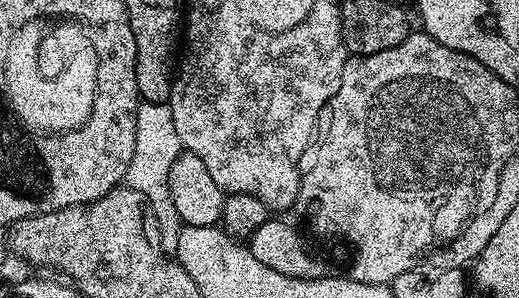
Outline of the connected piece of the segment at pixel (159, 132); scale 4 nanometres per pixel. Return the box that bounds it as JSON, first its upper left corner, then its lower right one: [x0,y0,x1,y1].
[124,101,183,256]

